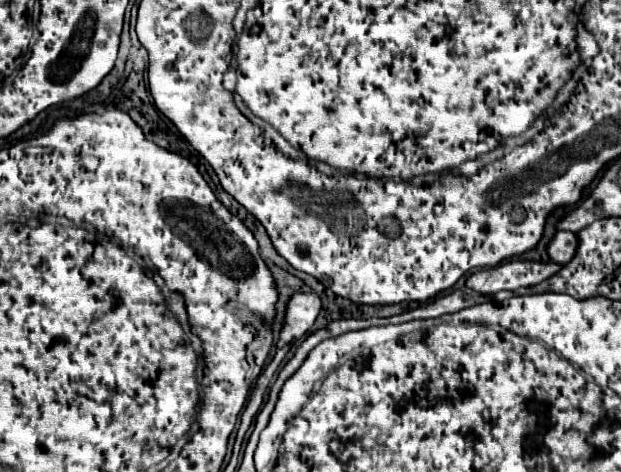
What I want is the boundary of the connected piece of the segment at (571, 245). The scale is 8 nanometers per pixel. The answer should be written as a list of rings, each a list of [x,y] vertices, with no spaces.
[[[557,232],[547,248],[551,260],[559,262],[559,264],[567,264],[569,260],[573,260],[575,252],[577,252],[577,234],[575,232]]]

